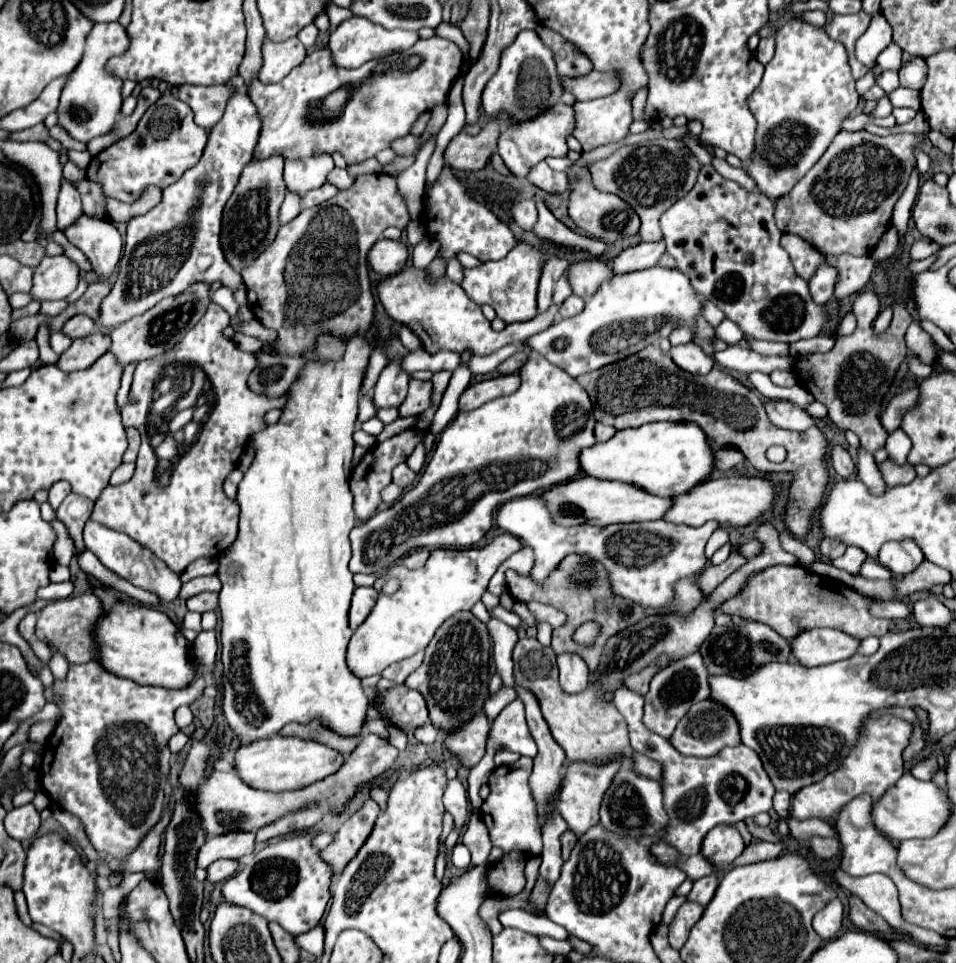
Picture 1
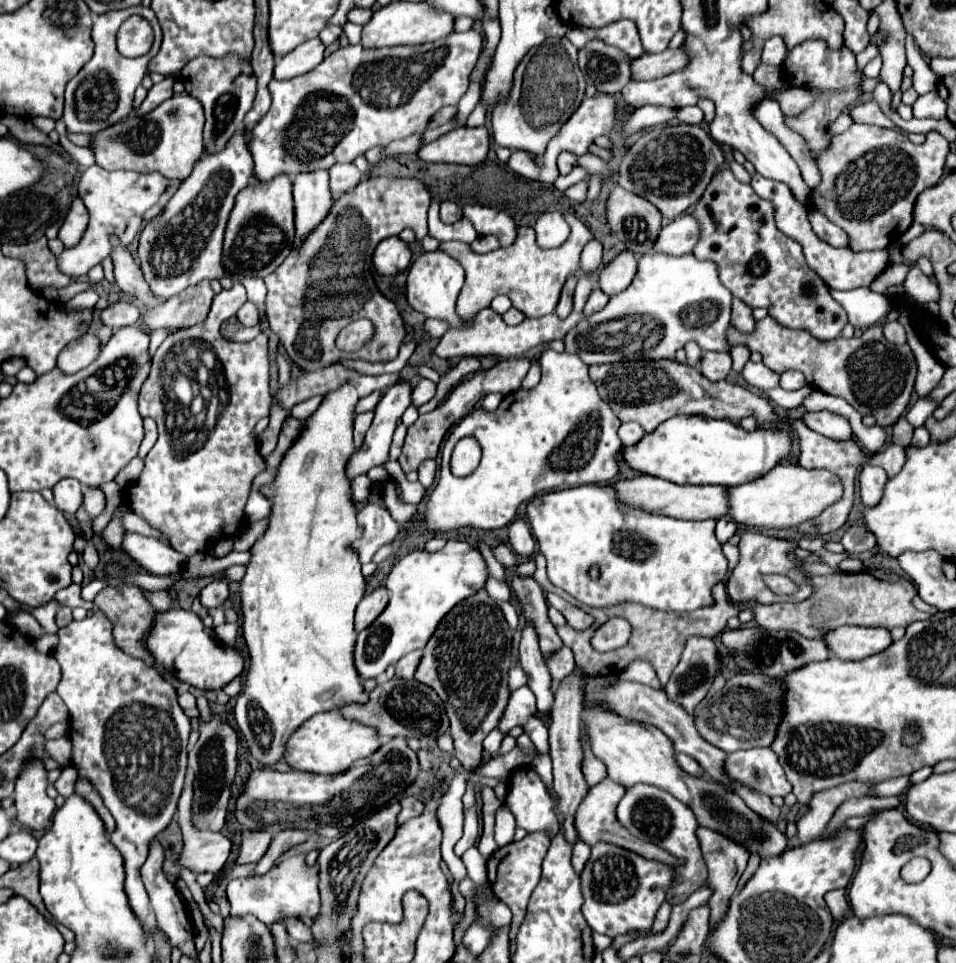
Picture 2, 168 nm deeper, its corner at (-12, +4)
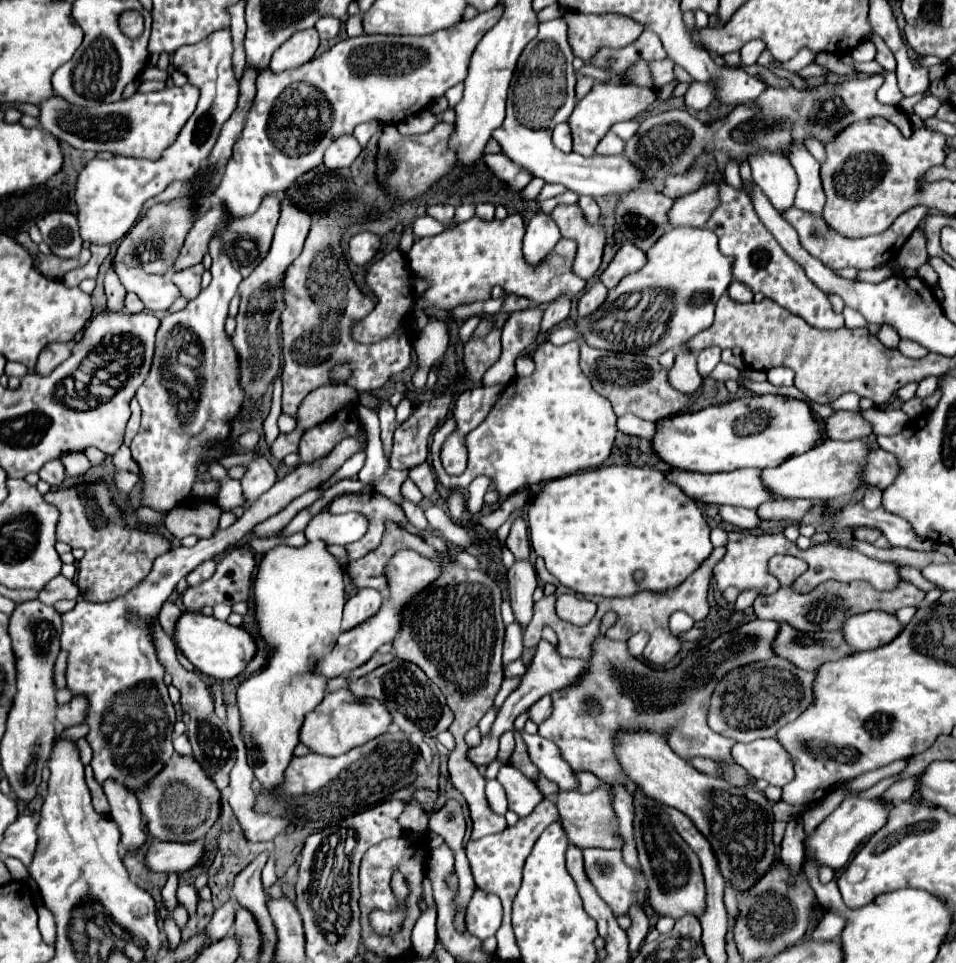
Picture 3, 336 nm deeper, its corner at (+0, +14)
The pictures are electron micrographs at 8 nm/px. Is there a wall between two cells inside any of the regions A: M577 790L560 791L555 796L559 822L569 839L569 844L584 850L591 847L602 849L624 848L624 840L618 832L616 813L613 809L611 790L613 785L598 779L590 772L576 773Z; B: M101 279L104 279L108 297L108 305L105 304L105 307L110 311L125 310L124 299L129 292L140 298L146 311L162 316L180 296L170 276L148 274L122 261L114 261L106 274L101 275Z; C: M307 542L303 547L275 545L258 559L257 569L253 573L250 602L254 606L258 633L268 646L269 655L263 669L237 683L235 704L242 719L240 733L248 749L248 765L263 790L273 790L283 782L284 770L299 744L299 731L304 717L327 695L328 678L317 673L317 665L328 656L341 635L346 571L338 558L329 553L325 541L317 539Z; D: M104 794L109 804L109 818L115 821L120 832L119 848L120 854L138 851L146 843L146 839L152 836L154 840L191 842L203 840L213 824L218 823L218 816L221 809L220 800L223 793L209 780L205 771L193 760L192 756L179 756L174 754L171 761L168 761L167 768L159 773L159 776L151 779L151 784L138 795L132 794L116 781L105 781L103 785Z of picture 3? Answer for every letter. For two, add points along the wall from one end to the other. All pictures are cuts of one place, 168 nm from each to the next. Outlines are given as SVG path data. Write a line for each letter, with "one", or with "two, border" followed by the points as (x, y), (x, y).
A: two, border (601, 780), (589, 792), (577, 790)
B: two, border (112, 265), (115, 275), (126, 292)
C: one
D: two, border (137, 795), (139, 809), (145, 821), (144, 825), (148, 834)

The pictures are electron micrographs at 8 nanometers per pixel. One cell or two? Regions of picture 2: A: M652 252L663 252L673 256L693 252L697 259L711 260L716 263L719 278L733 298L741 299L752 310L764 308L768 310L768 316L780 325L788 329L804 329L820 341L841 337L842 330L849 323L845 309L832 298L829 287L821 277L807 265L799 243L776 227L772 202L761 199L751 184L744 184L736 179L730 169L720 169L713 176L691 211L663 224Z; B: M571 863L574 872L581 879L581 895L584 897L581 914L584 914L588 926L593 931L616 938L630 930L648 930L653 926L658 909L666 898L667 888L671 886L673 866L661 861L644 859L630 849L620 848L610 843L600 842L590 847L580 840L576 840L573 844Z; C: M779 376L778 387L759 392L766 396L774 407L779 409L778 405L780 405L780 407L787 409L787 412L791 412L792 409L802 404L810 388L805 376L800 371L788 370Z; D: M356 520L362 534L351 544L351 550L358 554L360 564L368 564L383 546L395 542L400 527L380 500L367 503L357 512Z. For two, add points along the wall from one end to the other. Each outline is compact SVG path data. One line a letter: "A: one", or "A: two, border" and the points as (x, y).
A: two, border (691, 211), (691, 214), (699, 224), (699, 233), (692, 248), (693, 251)
B: two, border (591, 847), (586, 861), (580, 875)
C: two, border (778, 386), (788, 390), (807, 386)
D: one

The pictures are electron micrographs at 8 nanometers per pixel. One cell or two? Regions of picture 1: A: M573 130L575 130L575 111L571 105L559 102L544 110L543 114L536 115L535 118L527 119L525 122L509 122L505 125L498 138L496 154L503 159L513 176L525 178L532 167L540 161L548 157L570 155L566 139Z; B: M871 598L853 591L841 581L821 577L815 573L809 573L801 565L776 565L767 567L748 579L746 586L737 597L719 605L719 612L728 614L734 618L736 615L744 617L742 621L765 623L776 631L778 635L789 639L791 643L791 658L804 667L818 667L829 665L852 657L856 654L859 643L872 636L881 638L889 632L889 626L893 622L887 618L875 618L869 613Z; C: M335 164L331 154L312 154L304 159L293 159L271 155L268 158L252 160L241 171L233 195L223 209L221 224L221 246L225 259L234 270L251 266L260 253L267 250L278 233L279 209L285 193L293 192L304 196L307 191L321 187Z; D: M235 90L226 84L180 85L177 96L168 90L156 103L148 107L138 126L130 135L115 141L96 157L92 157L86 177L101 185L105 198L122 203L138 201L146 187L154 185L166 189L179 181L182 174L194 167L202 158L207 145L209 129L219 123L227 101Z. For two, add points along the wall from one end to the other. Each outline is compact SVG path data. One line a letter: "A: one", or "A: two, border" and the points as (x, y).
A: one
B: two, border (789, 639), (803, 630), (815, 627), (831, 627), (846, 632), (860, 641)
C: two, border (285, 160), (282, 175), (287, 191)
D: two, border (176, 98), (186, 103), (192, 111), (194, 120), (208, 130)

